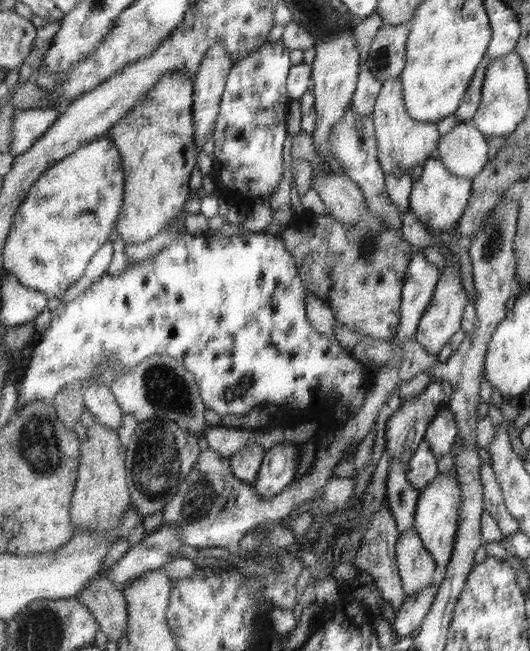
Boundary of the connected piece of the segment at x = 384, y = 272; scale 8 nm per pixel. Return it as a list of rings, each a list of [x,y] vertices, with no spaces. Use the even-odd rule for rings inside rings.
[[[369,207],[366,215],[354,226],[333,219],[329,211],[326,214],[303,211],[301,216],[294,218],[285,228],[281,238],[298,262],[306,290],[325,301],[334,310],[338,322],[374,339],[393,340],[397,336],[401,326],[404,285],[412,262],[412,247],[403,238],[401,229],[396,232],[395,229],[388,228],[382,218],[375,211],[369,210]]]

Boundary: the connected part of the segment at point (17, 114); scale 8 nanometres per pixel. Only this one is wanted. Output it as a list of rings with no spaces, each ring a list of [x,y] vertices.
[[[55,107],[23,110],[15,108],[11,124],[11,150],[14,157],[27,152],[59,118]]]

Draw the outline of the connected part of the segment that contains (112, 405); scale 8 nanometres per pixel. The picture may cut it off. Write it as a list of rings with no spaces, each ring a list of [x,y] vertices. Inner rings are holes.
[[[97,381],[91,383],[84,390],[84,402],[86,408],[96,416],[99,422],[113,429],[121,426],[124,413],[109,385]]]

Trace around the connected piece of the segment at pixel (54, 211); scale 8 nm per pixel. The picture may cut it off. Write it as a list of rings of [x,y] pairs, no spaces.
[[[109,136],[97,138],[83,145],[73,154],[66,156],[39,176],[31,186],[19,208],[13,229],[4,249],[4,274],[15,276],[27,288],[47,294],[47,298],[61,297],[69,286],[79,282],[89,266],[89,260],[97,254],[101,246],[111,238],[111,232],[117,229],[122,214],[123,200],[126,194],[126,170],[123,169],[123,155],[115,141]]]

